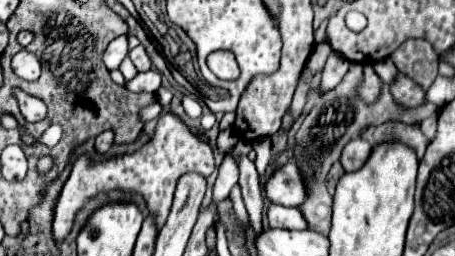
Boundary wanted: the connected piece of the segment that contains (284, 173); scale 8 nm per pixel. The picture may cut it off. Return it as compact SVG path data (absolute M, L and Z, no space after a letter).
M287 162L269 176L265 184L265 196L273 204L281 206L299 206L305 200L305 186L293 162Z

